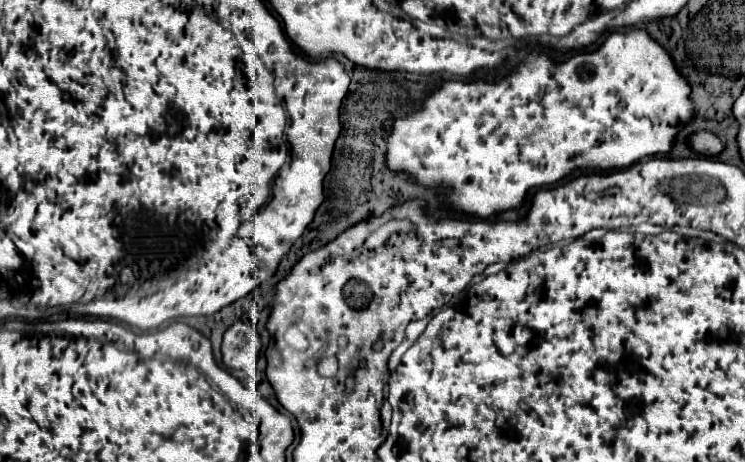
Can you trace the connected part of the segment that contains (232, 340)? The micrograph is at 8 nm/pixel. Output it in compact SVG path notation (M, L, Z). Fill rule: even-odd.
M237 321L225 331L221 353L227 369L245 369L249 365L255 365L259 351L261 341L257 337L257 331L249 323Z

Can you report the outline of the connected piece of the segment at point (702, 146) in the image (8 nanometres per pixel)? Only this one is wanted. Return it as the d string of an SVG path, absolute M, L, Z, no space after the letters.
M699 131L699 133L691 135L689 143L691 143L691 147L693 147L697 153L707 155L707 157L711 157L711 155L717 157L717 155L725 149L723 141L721 141L717 135L709 133L709 131Z

